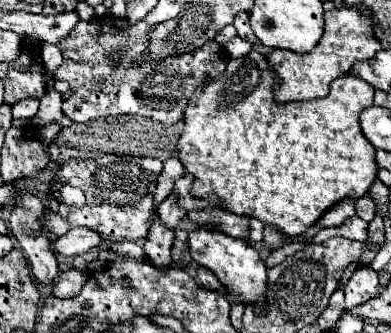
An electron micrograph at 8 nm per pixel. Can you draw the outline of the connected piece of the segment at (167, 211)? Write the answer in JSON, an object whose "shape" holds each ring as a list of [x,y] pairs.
{"shape":[[[170,195],[170,197],[164,199],[162,205],[158,207],[158,217],[160,217],[160,221],[164,223],[164,227],[168,227],[168,229],[176,229],[178,221],[180,221],[182,217],[186,217],[186,211],[180,209],[180,207],[176,205],[176,197]]]}

